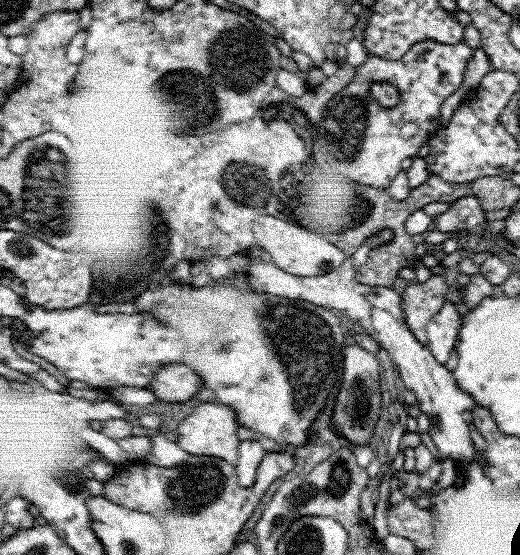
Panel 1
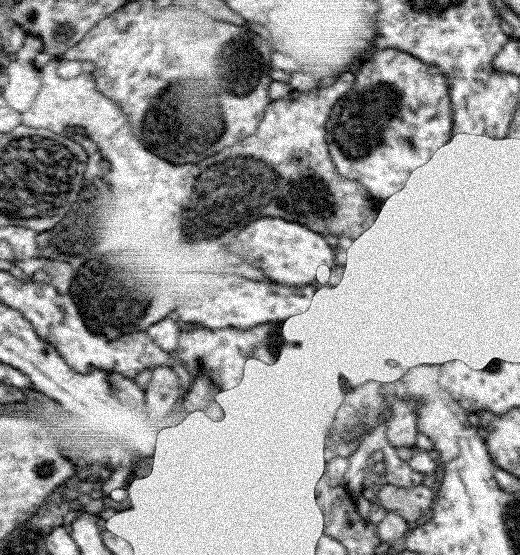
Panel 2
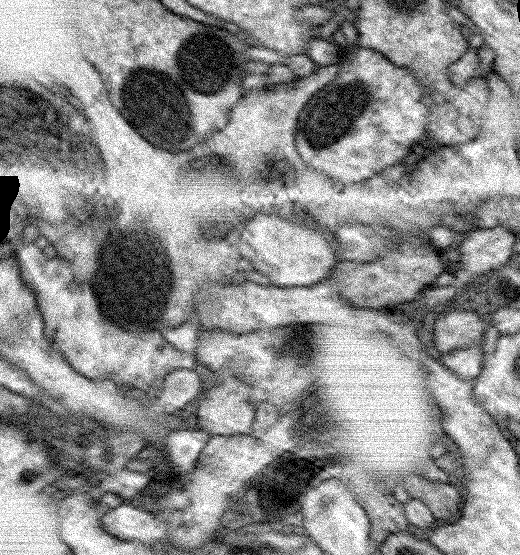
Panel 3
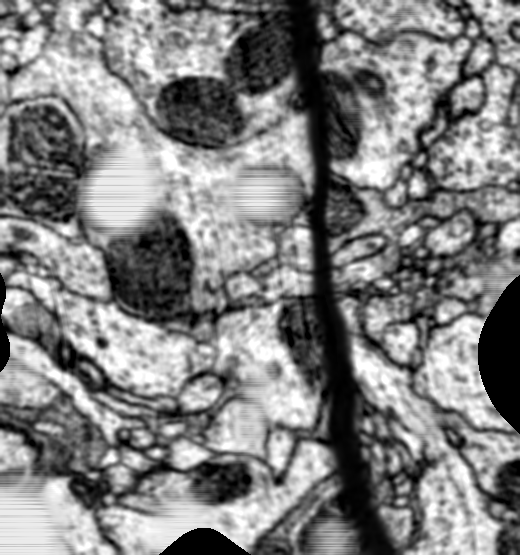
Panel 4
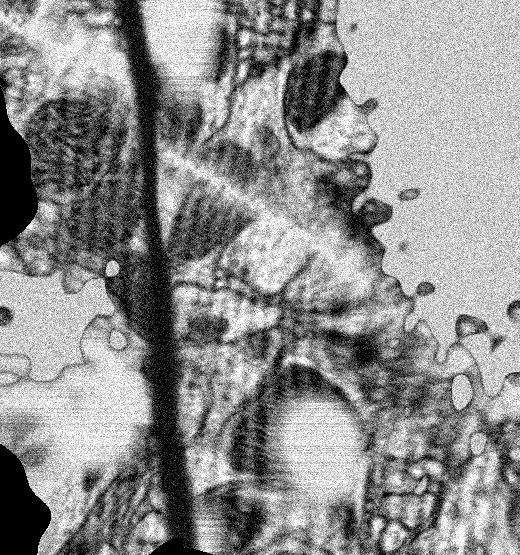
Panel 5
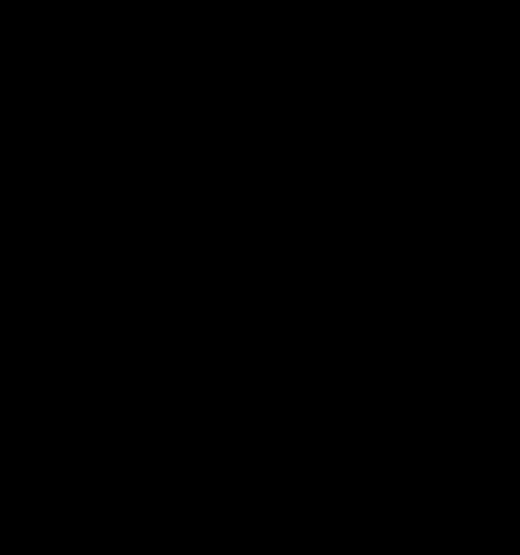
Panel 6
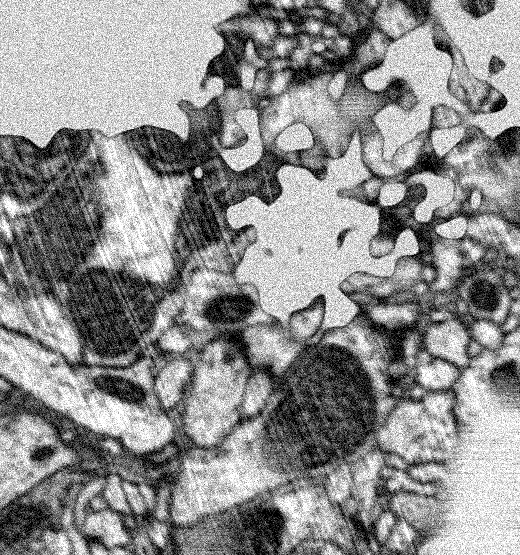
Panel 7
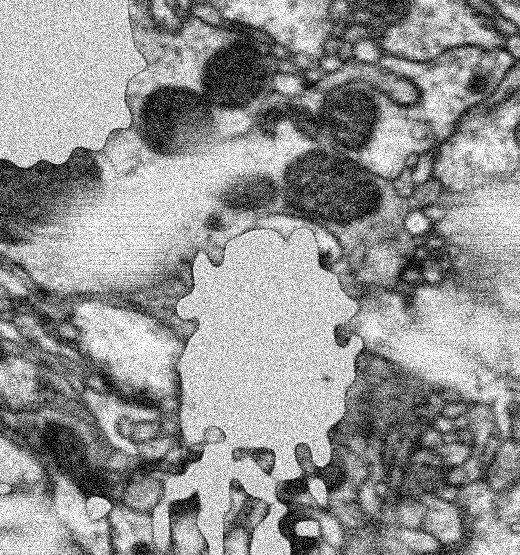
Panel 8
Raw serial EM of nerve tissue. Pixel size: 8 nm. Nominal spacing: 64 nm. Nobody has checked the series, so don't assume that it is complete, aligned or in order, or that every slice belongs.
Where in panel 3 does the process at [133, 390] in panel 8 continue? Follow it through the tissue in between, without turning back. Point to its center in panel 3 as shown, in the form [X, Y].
[134, 360]

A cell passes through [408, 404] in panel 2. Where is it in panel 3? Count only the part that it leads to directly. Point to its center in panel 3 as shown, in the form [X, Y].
[432, 433]

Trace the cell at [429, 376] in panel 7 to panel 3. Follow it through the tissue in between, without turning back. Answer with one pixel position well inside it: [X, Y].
[467, 362]

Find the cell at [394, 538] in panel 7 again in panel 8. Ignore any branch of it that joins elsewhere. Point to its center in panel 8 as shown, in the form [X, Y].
[423, 543]

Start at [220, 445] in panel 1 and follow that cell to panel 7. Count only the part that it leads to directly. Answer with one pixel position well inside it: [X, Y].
[220, 381]

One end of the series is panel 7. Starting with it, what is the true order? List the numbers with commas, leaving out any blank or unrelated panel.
7, 5, 2, 3, 4, 1, 8

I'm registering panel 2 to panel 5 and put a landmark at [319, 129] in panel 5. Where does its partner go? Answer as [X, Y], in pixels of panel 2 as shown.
[368, 160]

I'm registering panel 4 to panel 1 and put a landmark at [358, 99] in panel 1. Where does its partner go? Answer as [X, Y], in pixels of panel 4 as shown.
[334, 83]

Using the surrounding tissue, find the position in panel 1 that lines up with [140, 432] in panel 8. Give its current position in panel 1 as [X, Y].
[114, 428]

